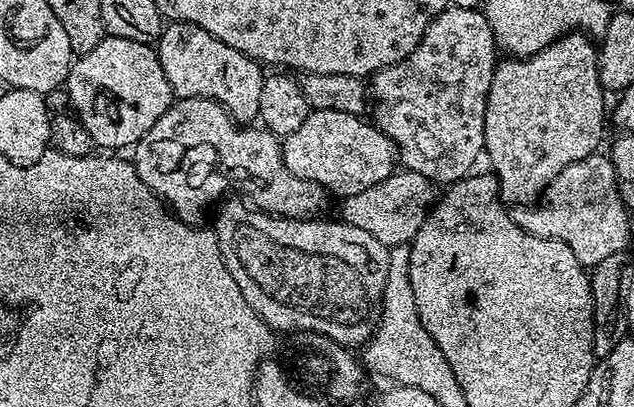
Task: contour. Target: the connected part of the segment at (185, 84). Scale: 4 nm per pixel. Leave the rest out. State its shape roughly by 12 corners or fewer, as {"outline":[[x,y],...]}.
{"outline":[[170,21],[156,52],[175,98],[259,120],[264,69],[196,27]]}

